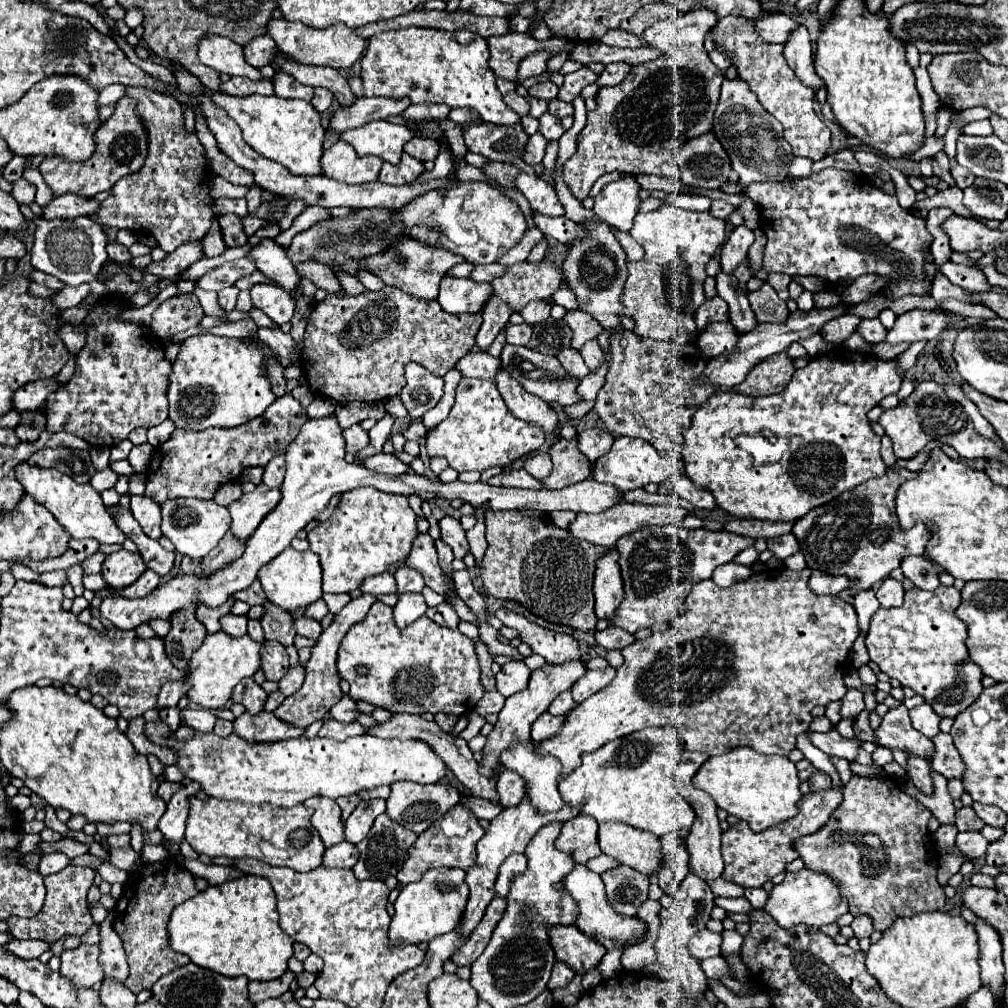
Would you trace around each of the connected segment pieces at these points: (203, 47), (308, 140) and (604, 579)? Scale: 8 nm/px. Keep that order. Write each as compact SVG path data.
M208 36L200 40L200 62L220 70L228 76L246 76L250 80L262 80L260 70L256 70L254 66L250 66L244 60L244 52L242 48L222 36Z
M222 92L212 94L216 106L224 108L230 118L242 128L244 140L268 160L282 164L288 172L298 176L318 176L322 174L320 158L322 158L322 142L324 128L320 124L320 114L314 110L310 102L304 100L284 100L278 96L228 96Z
M614 548L604 558L600 558L598 564L596 564L594 596L596 596L596 606L594 606L596 618L612 622L616 608L624 600L622 576L620 576L620 568L618 568Z

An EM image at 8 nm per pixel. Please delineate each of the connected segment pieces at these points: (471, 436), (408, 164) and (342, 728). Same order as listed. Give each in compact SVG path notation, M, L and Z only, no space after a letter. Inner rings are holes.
M462 378L456 388L456 402L446 420L426 434L426 452L428 456L444 456L450 462L450 468L458 472L466 470L486 470L490 466L510 466L520 456L526 456L538 450L544 442L544 430L532 422L516 418L500 398L494 382Z
M402 154L402 160L398 166L392 166L390 162L384 162L382 170L380 170L380 182L384 184L412 184L414 180L418 180L424 174L424 164L416 158L412 158L410 154Z
M326 720L322 724L318 736L322 736L322 738L334 738L334 740L346 740L350 736L360 736L364 732L366 732L366 728L362 724L358 724L358 722L354 722L354 724L342 724L338 720Z

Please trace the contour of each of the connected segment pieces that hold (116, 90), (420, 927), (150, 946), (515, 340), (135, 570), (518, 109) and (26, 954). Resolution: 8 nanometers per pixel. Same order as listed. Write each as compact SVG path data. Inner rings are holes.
M108 86L100 92L100 106L106 106L106 104L112 104L112 102L118 102L120 98L126 96L126 88L124 86Z
M428 870L420 882L412 882L402 888L394 902L394 916L390 920L388 940L390 944L422 944L448 932L460 932L460 918L468 902L468 884L464 882L464 870Z
M166 856L164 860L154 864L144 862L126 880L124 892L114 908L116 912L114 930L122 940L122 946L128 958L128 968L130 968L130 974L124 984L134 994L138 994L140 990L150 990L154 982L158 982L164 974L190 962L186 954L172 950L168 942L168 920L172 910L178 904L186 902L196 894L198 894L198 888L194 884L194 876L188 874L188 870L174 856Z
M506 324L504 332L506 332L506 342L516 346L524 346L532 336L530 324Z
M120 550L110 556L106 556L102 576L110 588L124 588L132 582L136 582L146 570L146 564L140 554Z
M508 92L508 94L504 94L504 102L506 102L508 108L512 108L516 114L520 114L520 116L526 116L526 114L528 114L528 102L526 102L526 98L522 98L520 94Z
M12 940L4 948L12 954L16 954L18 958L30 960L30 958L38 958L42 952L46 952L50 948L50 942L44 942L44 940Z

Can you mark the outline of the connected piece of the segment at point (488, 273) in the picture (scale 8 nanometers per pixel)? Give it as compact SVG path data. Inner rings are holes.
M484 264L484 266L474 266L470 278L474 282L492 282L494 278L498 278L500 274L504 274L504 266L500 264Z

